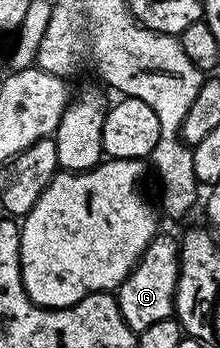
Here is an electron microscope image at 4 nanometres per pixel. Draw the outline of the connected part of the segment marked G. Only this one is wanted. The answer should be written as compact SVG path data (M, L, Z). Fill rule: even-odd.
M158 233L146 245L136 267L120 282L114 294L116 304L132 331L139 332L158 321L173 318L176 309L176 290L180 276L180 244L174 238Z

